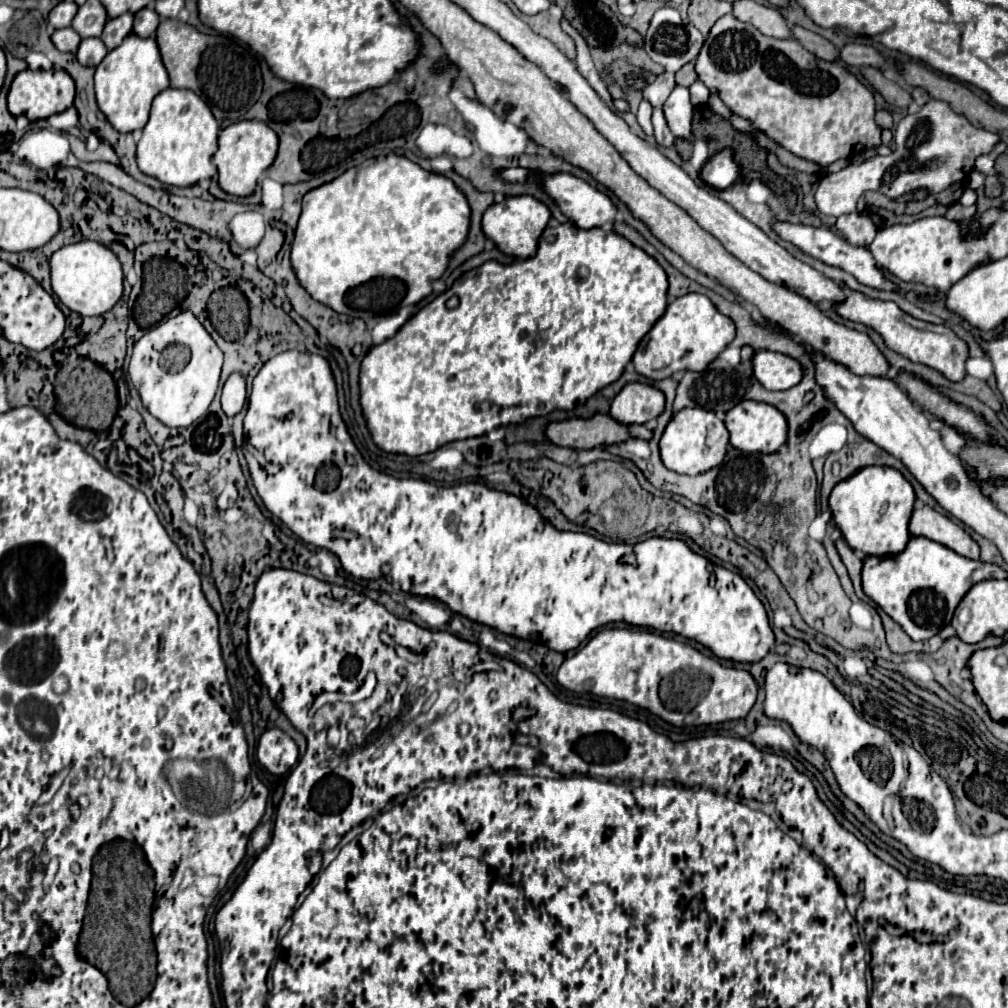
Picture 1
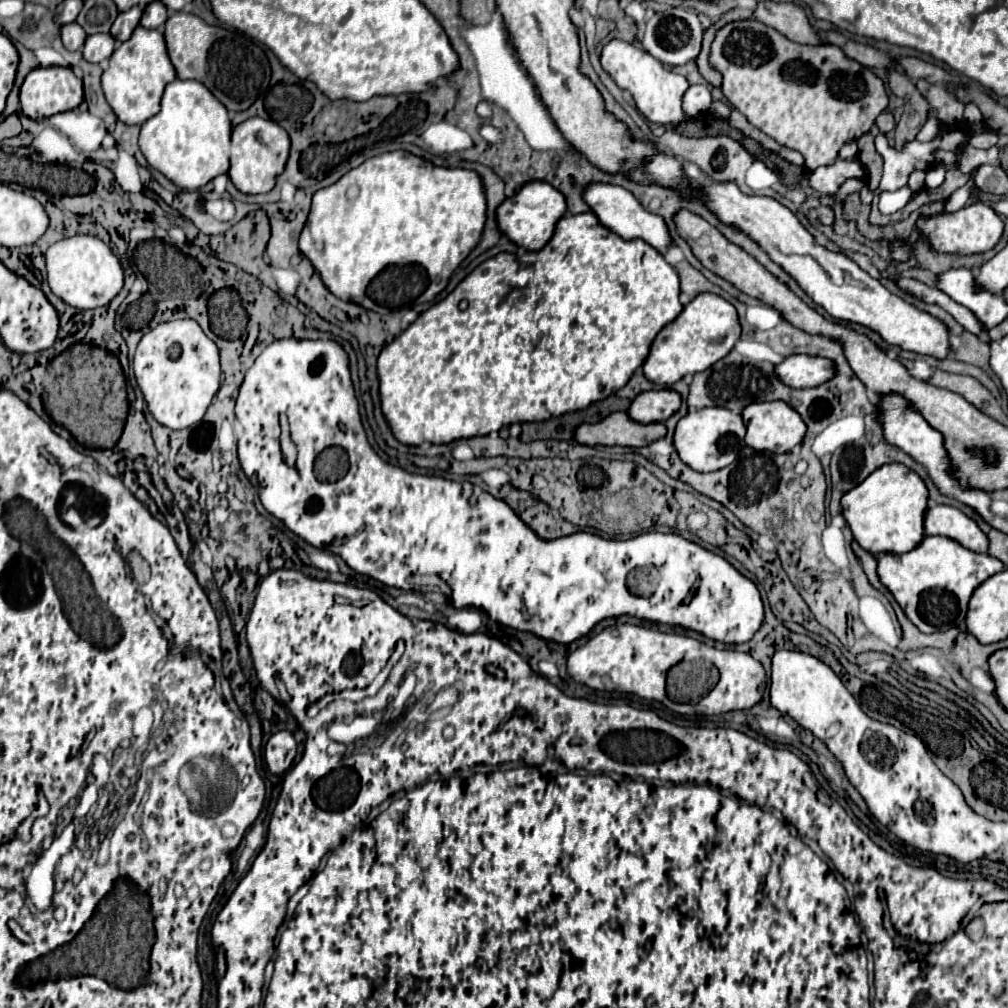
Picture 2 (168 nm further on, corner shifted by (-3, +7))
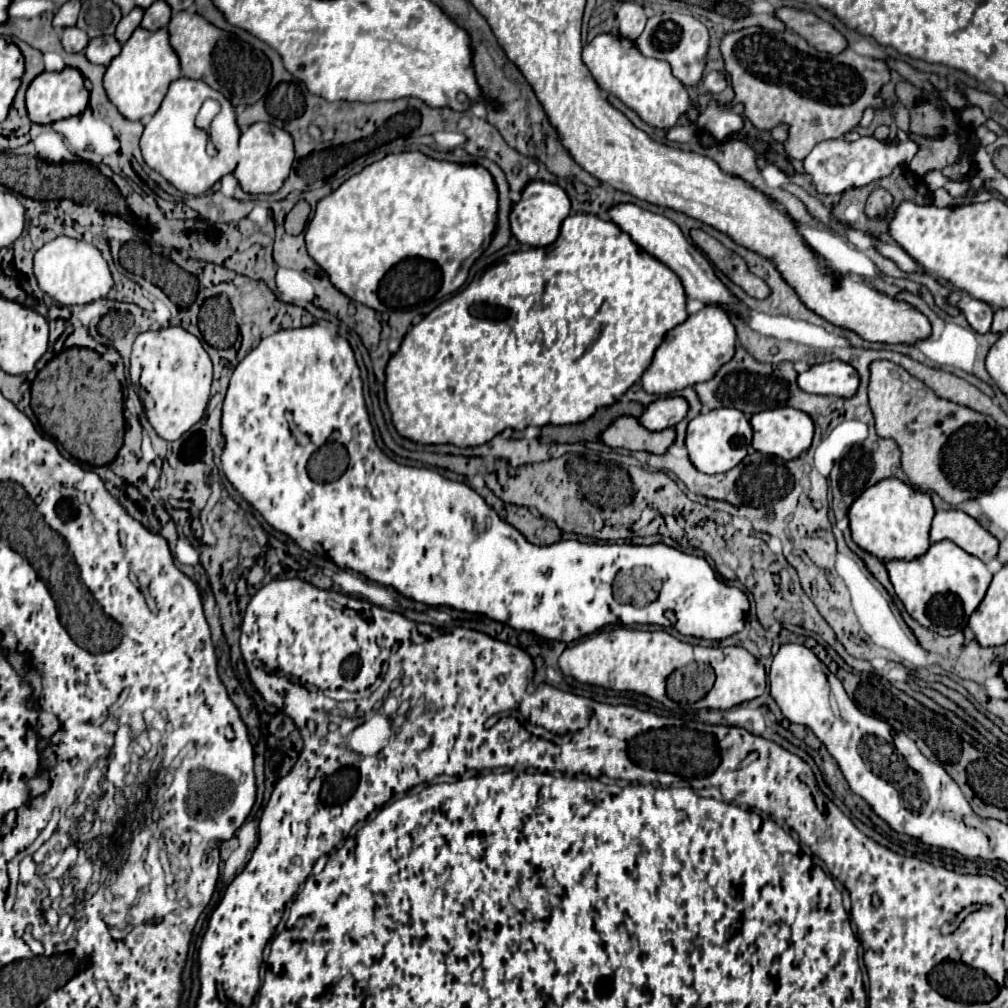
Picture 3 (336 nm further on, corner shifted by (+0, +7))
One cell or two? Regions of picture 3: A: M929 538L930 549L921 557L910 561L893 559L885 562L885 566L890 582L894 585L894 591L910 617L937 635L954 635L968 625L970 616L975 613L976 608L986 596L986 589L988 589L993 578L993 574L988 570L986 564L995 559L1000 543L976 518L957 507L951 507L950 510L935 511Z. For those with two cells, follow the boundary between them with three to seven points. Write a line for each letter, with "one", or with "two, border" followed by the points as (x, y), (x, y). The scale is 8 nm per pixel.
A: two, border (931, 543), (948, 538), (977, 556), (985, 564)

